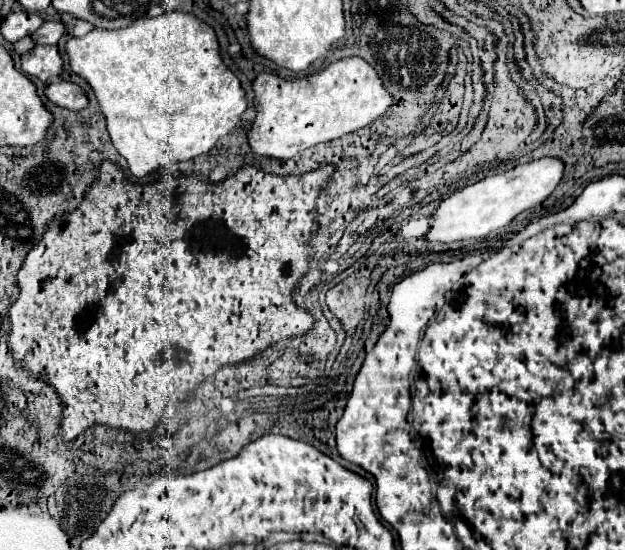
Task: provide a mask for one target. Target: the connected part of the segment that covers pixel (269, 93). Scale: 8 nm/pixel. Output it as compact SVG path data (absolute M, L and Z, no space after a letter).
M351 56L333 62L315 80L283 80L277 74L261 72L253 82L257 116L249 130L249 144L255 154L291 158L319 142L329 142L373 124L393 104L381 76L363 58Z

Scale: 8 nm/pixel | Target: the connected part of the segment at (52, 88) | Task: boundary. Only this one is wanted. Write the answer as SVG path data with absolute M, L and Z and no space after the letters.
M55 80L53 84L47 86L45 94L51 102L55 102L63 108L69 108L69 110L83 110L89 106L89 98L87 98L85 90L75 82Z

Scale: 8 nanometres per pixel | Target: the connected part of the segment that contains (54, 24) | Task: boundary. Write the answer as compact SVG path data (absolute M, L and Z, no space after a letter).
M49 20L33 34L33 40L37 44L57 44L59 38L63 36L63 32L65 32L65 24L63 22Z

